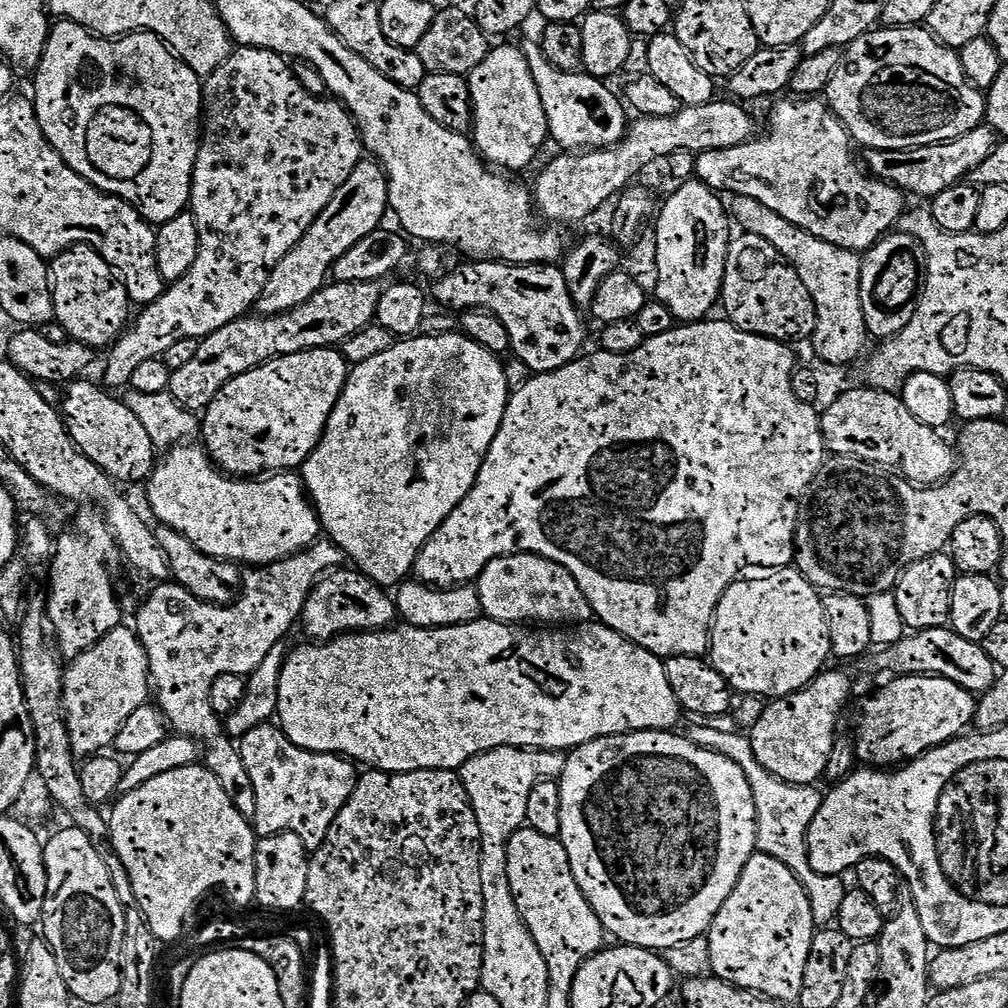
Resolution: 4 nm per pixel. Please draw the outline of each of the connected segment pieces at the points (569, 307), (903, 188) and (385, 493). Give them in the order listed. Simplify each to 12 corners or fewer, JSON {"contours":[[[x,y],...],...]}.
{"contours":[[[487,258],[431,299],[498,318],[529,373],[585,351],[583,315],[551,264]],[[987,126],[910,150],[871,149],[866,168],[912,196],[967,181],[998,143]],[[417,334],[349,371],[302,465],[381,586],[476,484],[501,357]]]}

